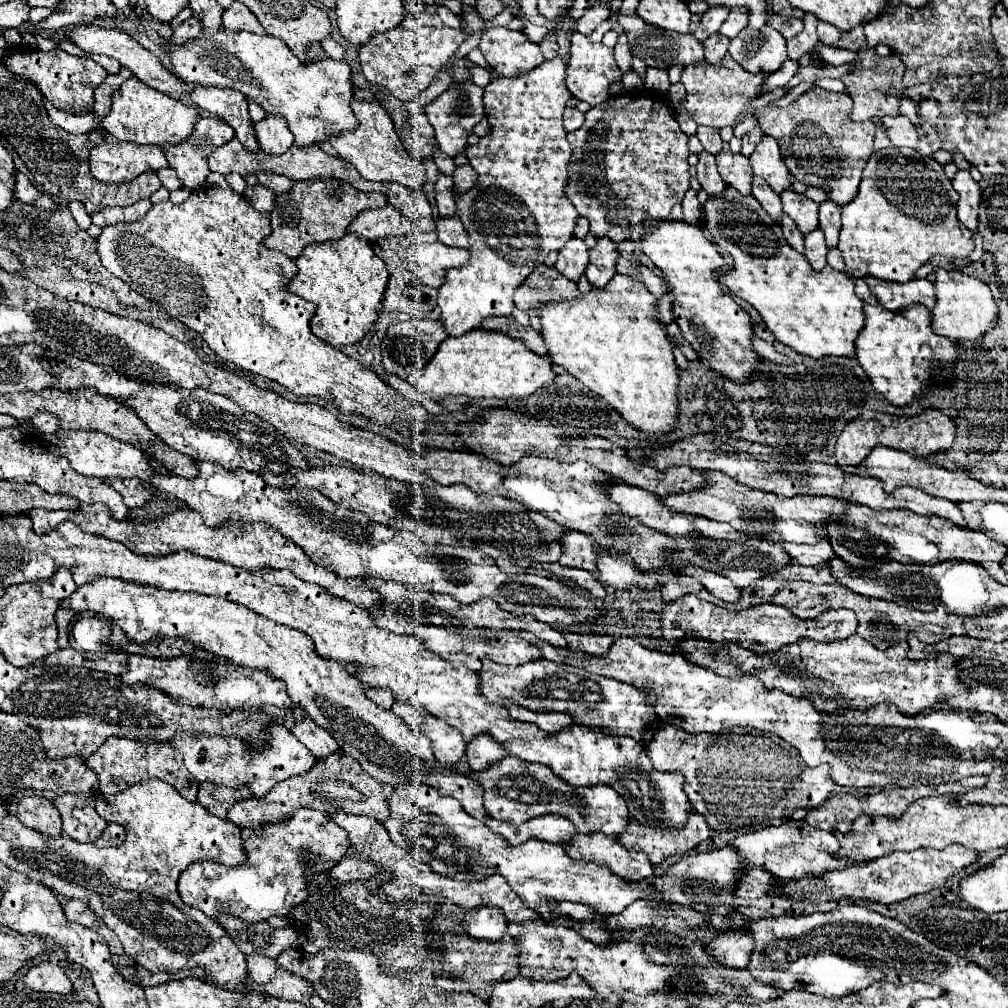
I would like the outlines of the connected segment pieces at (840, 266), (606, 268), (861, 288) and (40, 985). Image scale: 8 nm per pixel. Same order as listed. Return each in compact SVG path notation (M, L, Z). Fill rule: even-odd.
M835 247L828 251L827 254L827 263L832 268L835 268L836 270L843 271L845 267L844 260L841 256L840 250Z
M597 238L595 246L589 250L589 266L585 268L585 276L593 286L605 286L615 274L615 258L617 248L609 238Z
M855 278L855 294L857 294L863 302L877 304L877 298L871 294L871 290L867 288L867 284L865 284L865 280L863 280L863 278Z
M51 962L33 964L27 968L27 974L21 976L23 984L37 992L57 992L57 994L71 994L73 986L65 974L65 970Z

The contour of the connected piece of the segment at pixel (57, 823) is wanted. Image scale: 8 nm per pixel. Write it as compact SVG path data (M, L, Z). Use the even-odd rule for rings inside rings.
M25 796L17 804L17 818L47 836L61 836L61 816L51 800L43 796Z

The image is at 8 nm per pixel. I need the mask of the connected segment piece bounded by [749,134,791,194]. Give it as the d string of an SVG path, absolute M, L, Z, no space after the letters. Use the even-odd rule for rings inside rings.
M769 134L761 136L761 142L757 144L757 148L749 156L749 160L751 160L753 174L765 178L765 182L777 194L791 186L791 176L789 176L789 170L783 162L779 144L775 138L769 138Z

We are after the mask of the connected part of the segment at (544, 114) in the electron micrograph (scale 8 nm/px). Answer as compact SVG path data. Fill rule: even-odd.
M571 8L561 14L557 20L555 20L555 36L557 36L557 44L559 44L559 54L557 58L549 60L549 62L543 62L541 66L529 70L529 74L517 74L517 76L501 76L501 74L493 74L491 82L483 88L485 90L485 116L487 116L487 122L489 122L489 128L491 128L491 134L479 138L479 142L475 146L467 146L465 154L469 158L469 164L477 170L479 178L475 182L475 186L467 192L455 192L453 190L453 200L457 204L457 216L461 218L463 226L465 226L465 232L469 234L469 254L471 254L471 260L461 266L461 268L453 268L453 270L445 270L445 282L443 286L437 288L437 304L441 308L441 322L445 326L445 332L449 336L461 336L469 330L475 330L479 328L479 322L487 316L509 316L511 310L513 310L513 292L515 288L519 288L523 284L523 280L539 266L545 262L547 254L553 252L553 250L561 250L565 246L565 242L573 236L573 228L575 228L575 220L577 220L577 210L575 206L569 202L567 194L565 194L565 188L567 188L567 166L569 166L569 158L571 158L571 148L569 148L569 142L567 142L567 132L563 130L563 110L567 106L567 100L571 98L571 92L567 90L565 86L565 56L569 54L569 36L573 32L573 18L569 18L571 14Z

